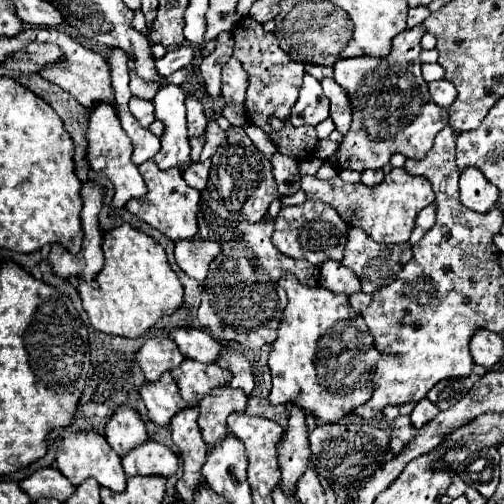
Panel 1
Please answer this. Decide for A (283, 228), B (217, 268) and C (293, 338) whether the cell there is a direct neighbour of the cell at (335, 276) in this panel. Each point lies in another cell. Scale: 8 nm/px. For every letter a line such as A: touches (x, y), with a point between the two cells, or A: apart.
A: touches (331, 260)
B: touches (318, 275)
C: touches (333, 290)

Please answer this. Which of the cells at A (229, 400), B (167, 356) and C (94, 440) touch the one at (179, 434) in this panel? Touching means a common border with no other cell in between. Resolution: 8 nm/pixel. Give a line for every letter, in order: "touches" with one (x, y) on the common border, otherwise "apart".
A: touches (199, 427)
B: apart
C: apart

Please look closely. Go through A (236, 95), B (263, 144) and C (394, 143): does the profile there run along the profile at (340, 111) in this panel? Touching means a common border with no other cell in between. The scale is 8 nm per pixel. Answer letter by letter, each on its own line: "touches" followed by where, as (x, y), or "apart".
A: apart
B: apart
C: touches (349, 102)

